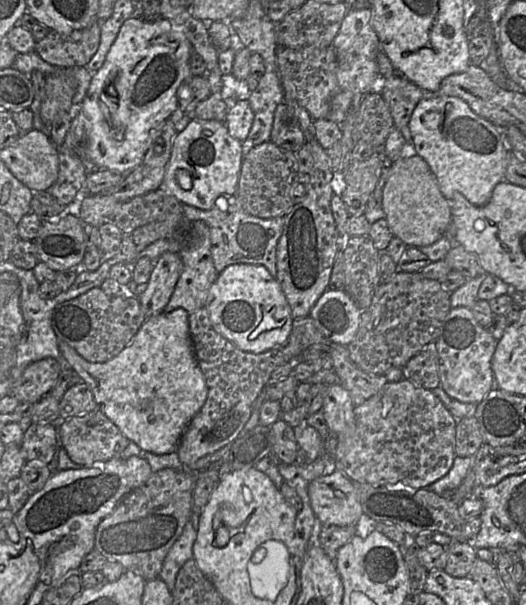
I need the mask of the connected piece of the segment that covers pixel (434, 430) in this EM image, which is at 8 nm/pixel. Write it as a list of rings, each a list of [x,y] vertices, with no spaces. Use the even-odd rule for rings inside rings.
[[[407,379],[387,382],[382,389],[354,408],[355,429],[351,435],[339,435],[335,467],[353,482],[387,486],[391,490],[427,488],[451,469],[455,453],[456,420],[430,389]]]

